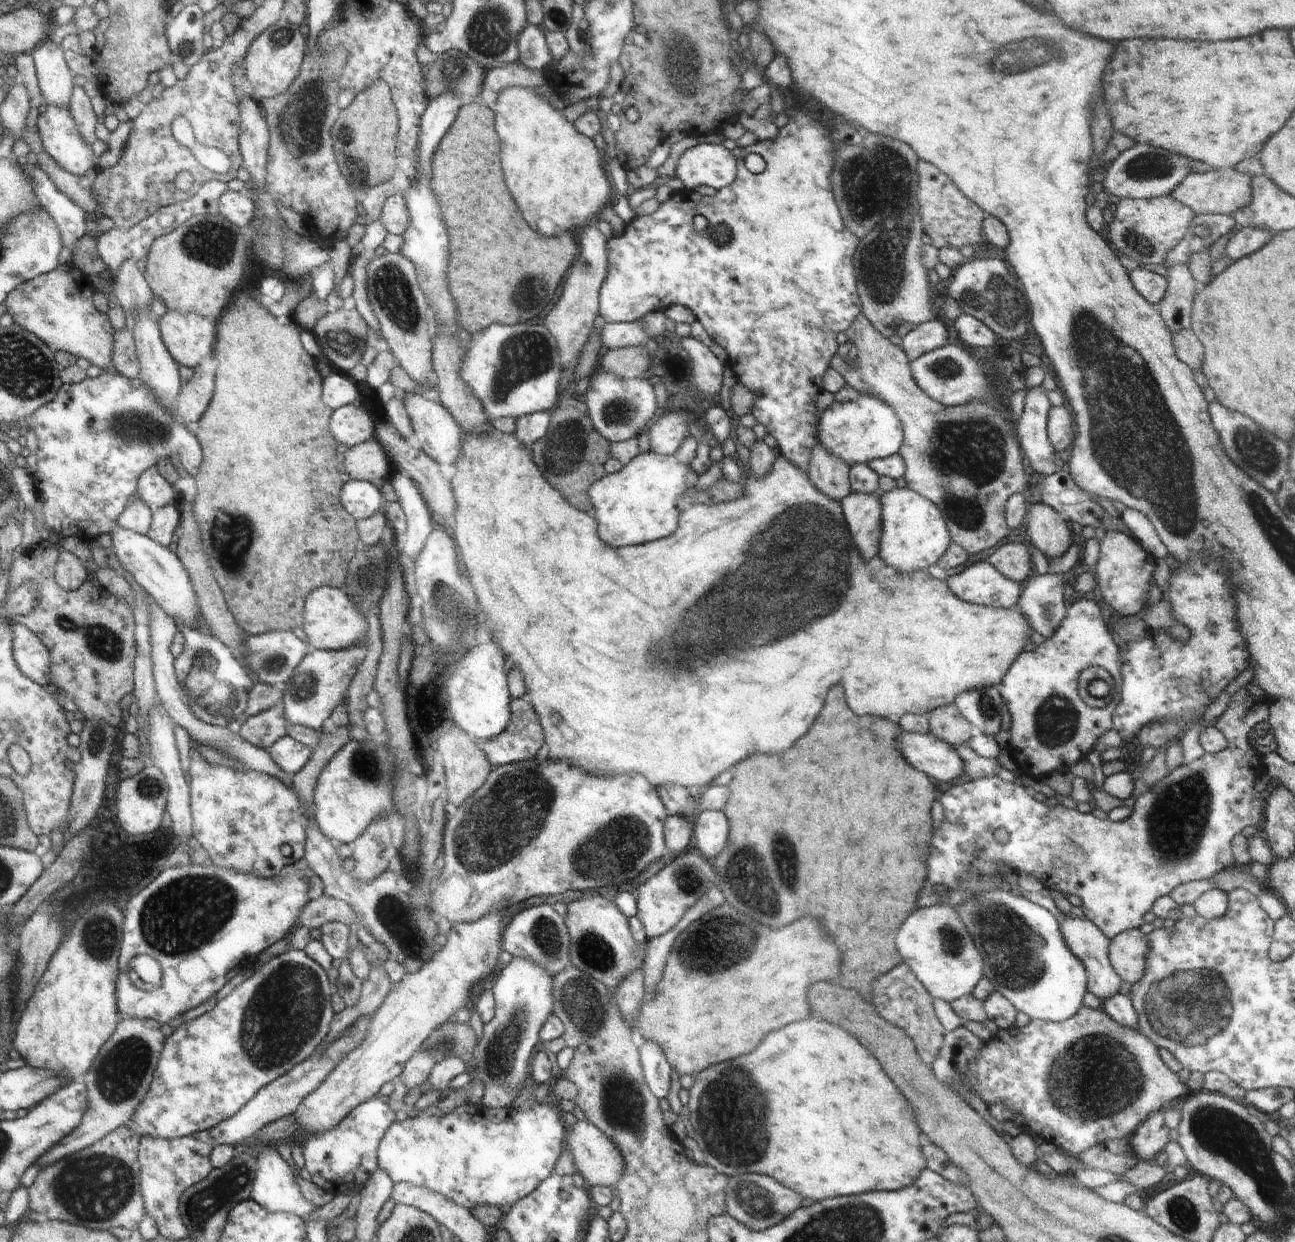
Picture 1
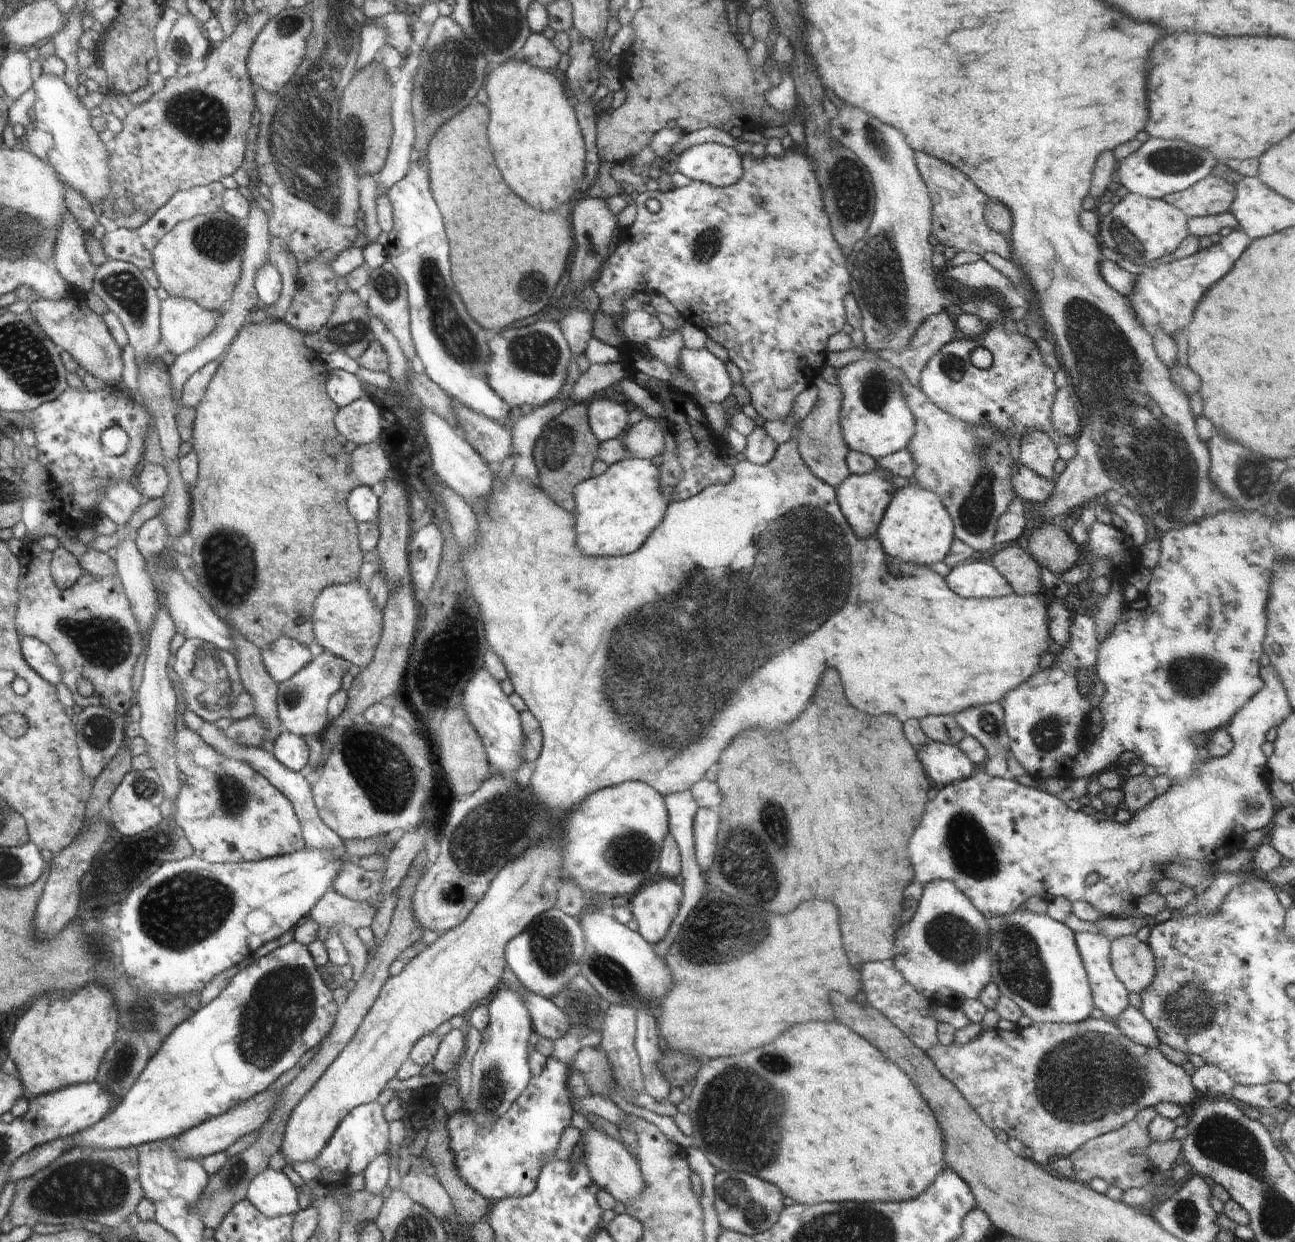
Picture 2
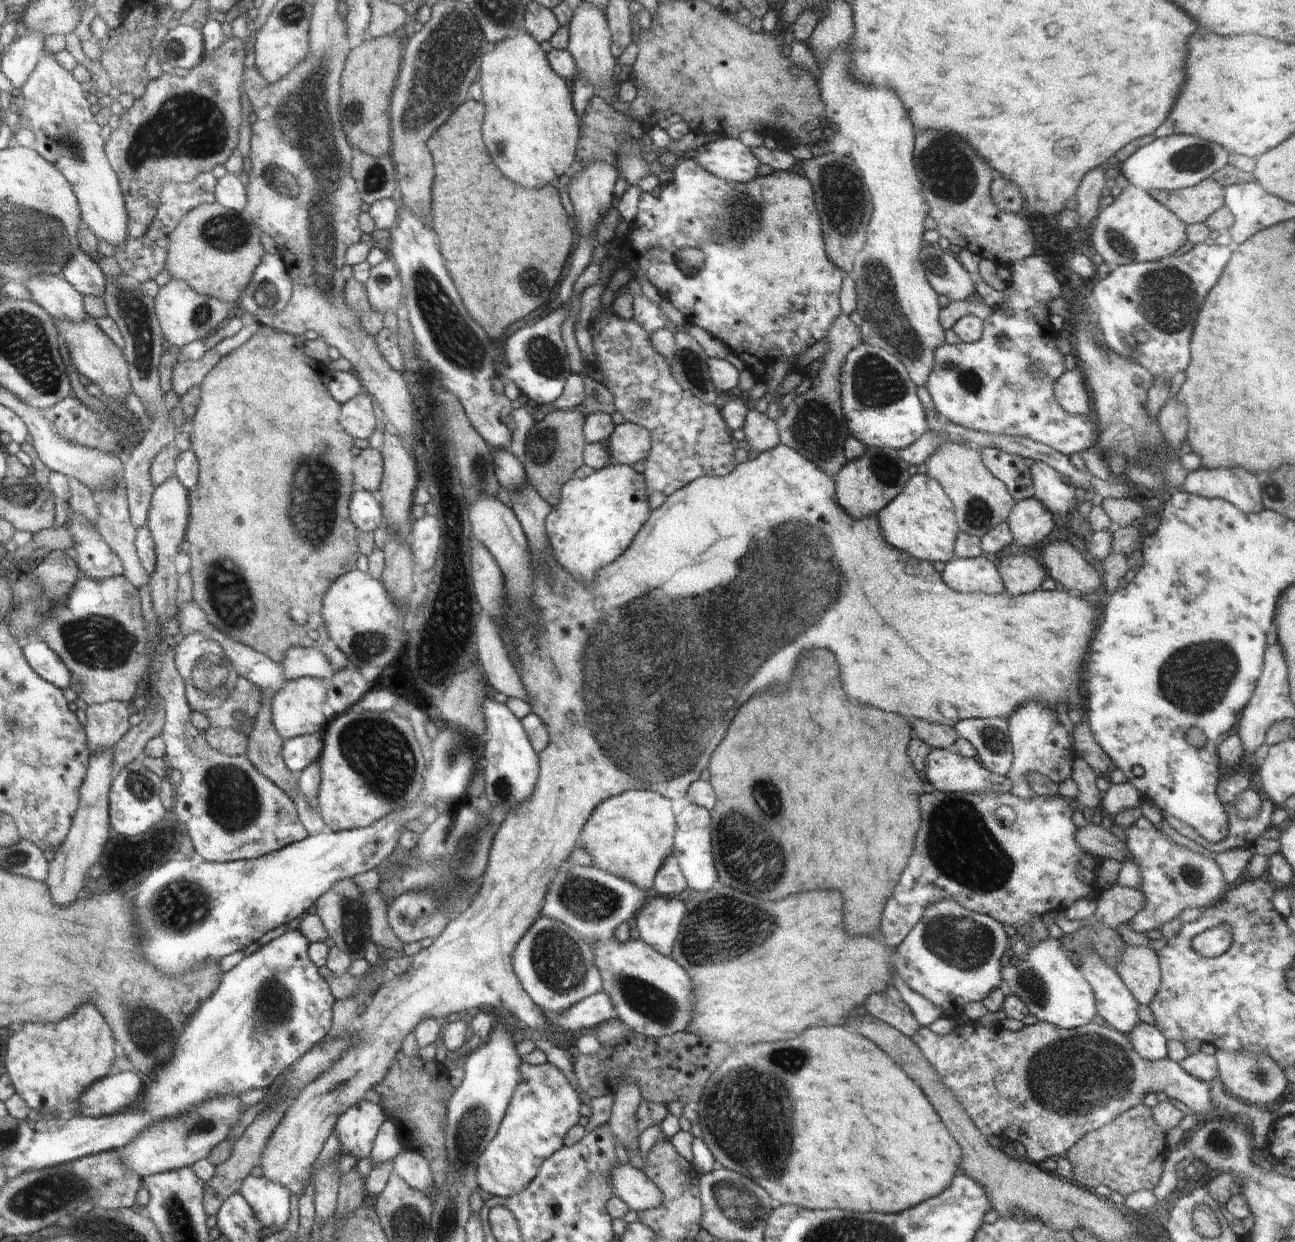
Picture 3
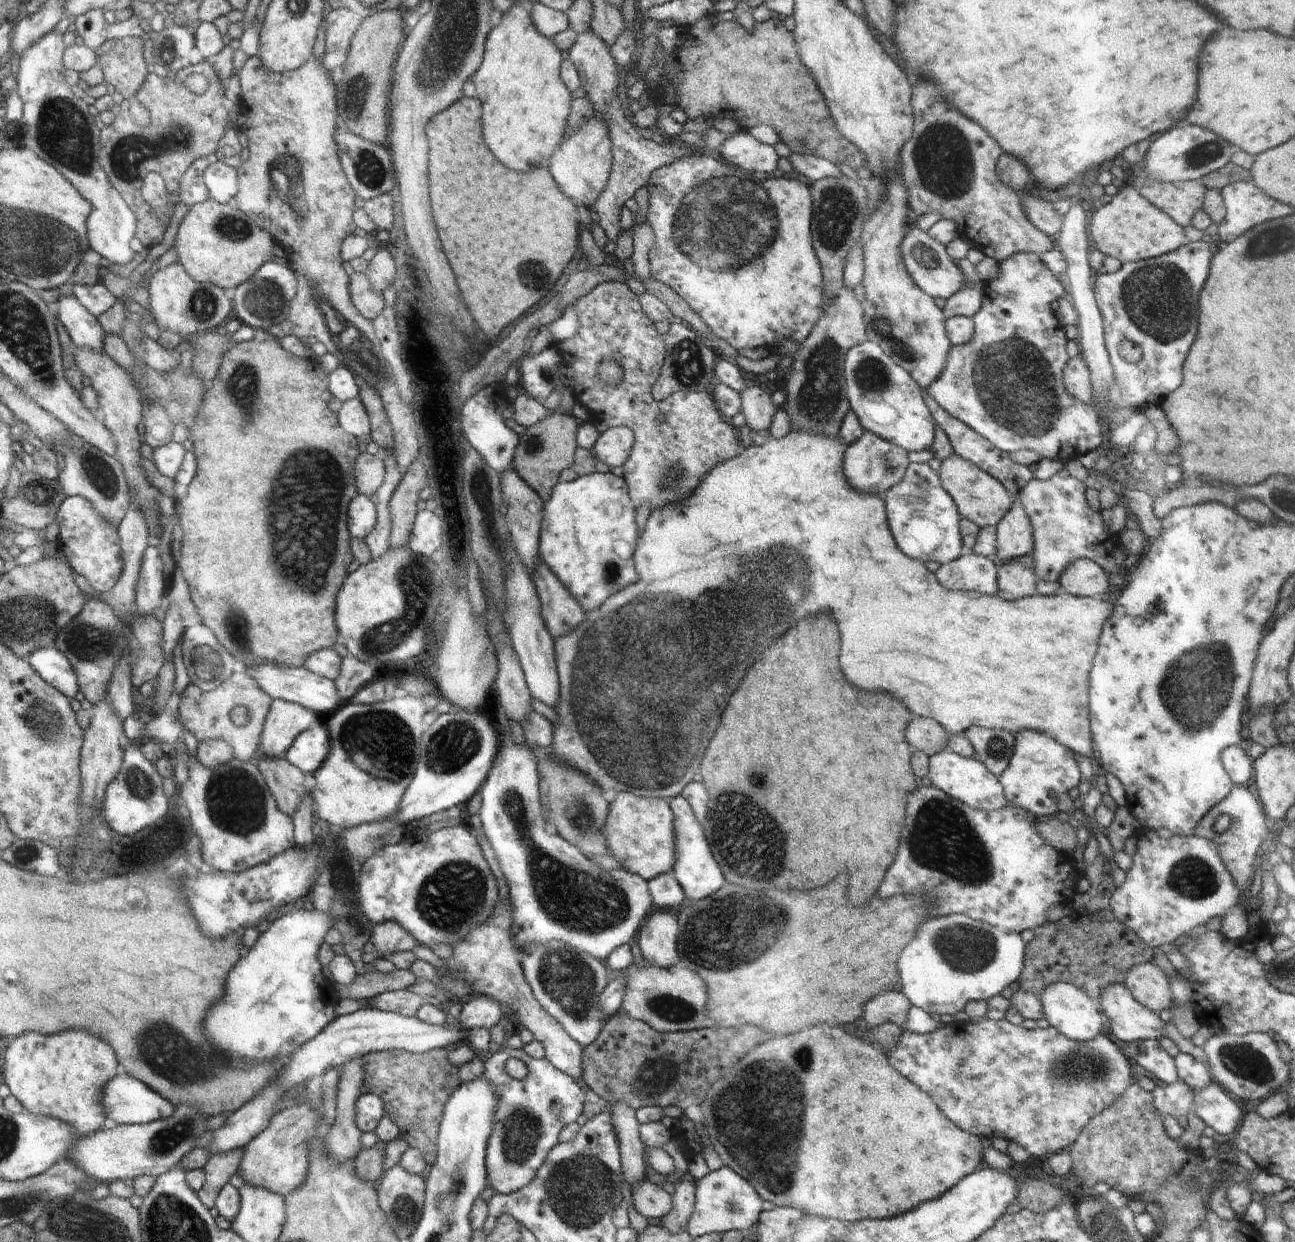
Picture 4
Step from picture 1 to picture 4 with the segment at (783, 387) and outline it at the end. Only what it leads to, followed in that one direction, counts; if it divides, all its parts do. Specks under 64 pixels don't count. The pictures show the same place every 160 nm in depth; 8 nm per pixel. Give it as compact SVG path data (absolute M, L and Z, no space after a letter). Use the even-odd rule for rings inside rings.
M710 153L680 157L678 160L673 160L671 163L657 168L645 184L650 194L647 221L651 224L657 236L657 241L649 252L649 272L653 278L660 280L662 284L670 286L674 292L677 292L680 298L688 303L688 306L704 320L704 324L718 338L722 338L722 340L725 340L730 346L736 348L736 350L764 346L771 351L772 347L778 345L778 342L782 339L792 339L801 344L811 333L815 324L821 319L825 310L835 302L835 298L834 296L829 297L825 295L821 266L817 256L814 256L814 249L812 248L812 233L810 228L812 198L810 186L805 185L798 179L783 178L782 176L780 178L766 177L764 180L755 180L751 176L752 174L743 172L742 168L734 168L734 166L725 163L716 155L711 155Z

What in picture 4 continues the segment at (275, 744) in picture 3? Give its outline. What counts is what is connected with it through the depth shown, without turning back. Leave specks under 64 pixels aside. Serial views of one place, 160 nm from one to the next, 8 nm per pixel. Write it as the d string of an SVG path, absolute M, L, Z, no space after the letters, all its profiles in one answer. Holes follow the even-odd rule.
M258 751L255 763L262 771L263 778L270 787L279 809L293 816L302 795L306 792L303 782L304 773L290 764L284 755L271 757Z

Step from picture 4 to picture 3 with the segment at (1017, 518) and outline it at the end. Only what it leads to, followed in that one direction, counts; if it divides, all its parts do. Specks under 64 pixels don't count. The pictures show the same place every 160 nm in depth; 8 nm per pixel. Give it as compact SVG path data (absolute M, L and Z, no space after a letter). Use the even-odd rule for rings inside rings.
M1036 497L1015 501L1007 520L1014 544L1039 547L1046 536L1056 528L1057 518Z

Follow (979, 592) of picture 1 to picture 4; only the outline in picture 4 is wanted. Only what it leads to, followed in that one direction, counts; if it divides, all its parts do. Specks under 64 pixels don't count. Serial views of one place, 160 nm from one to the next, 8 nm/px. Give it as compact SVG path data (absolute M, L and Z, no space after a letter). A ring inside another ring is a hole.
M976 553L960 555L956 560L941 564L935 576L950 590L976 590L992 595L998 592L996 565Z

